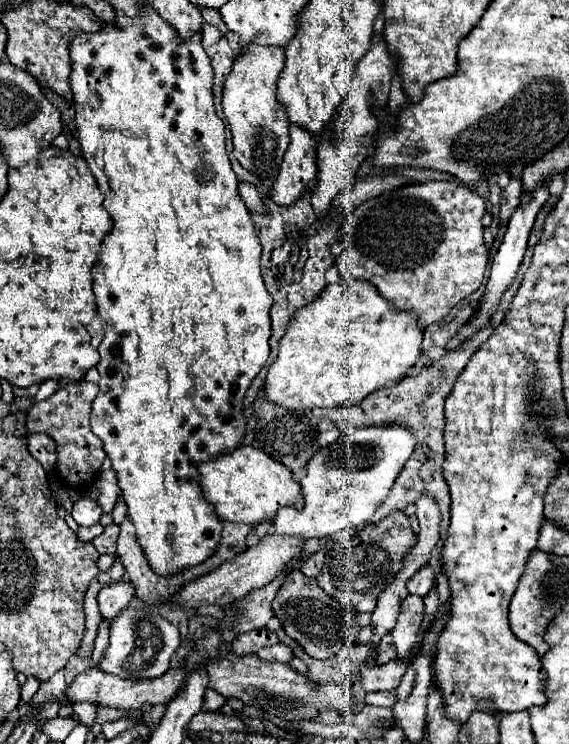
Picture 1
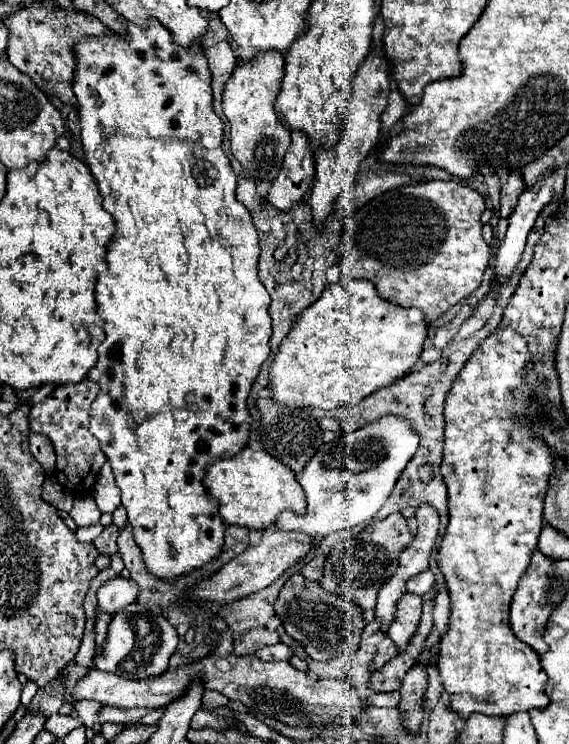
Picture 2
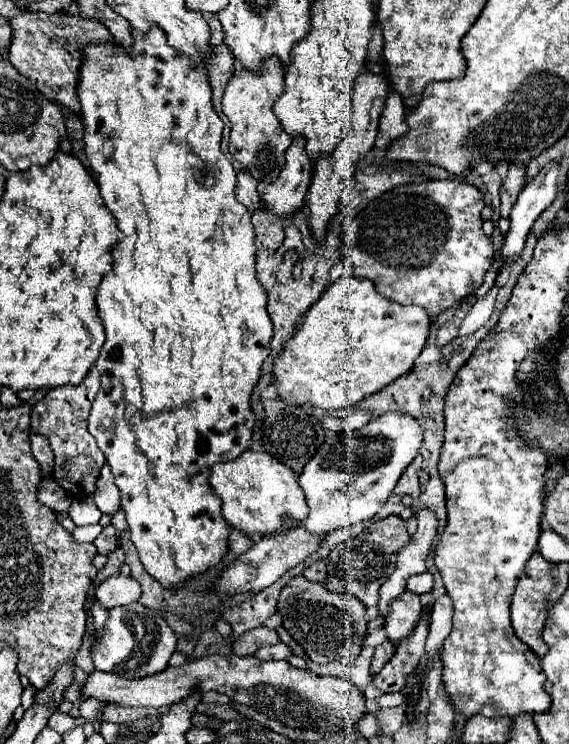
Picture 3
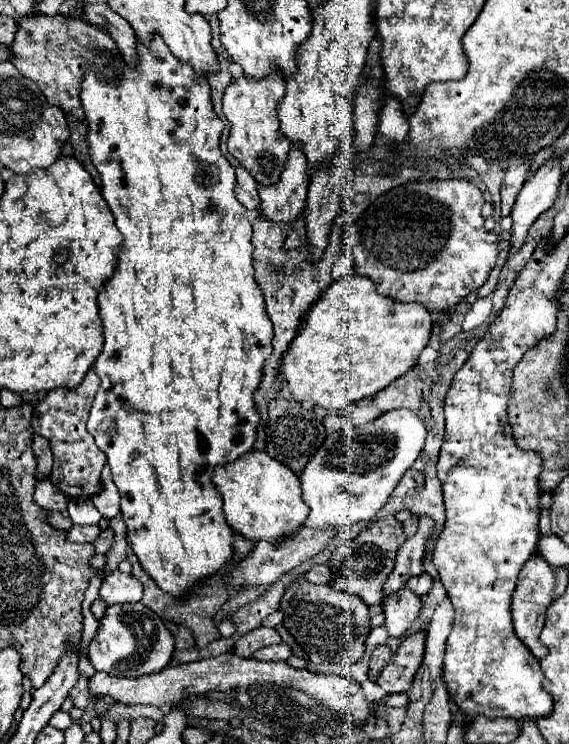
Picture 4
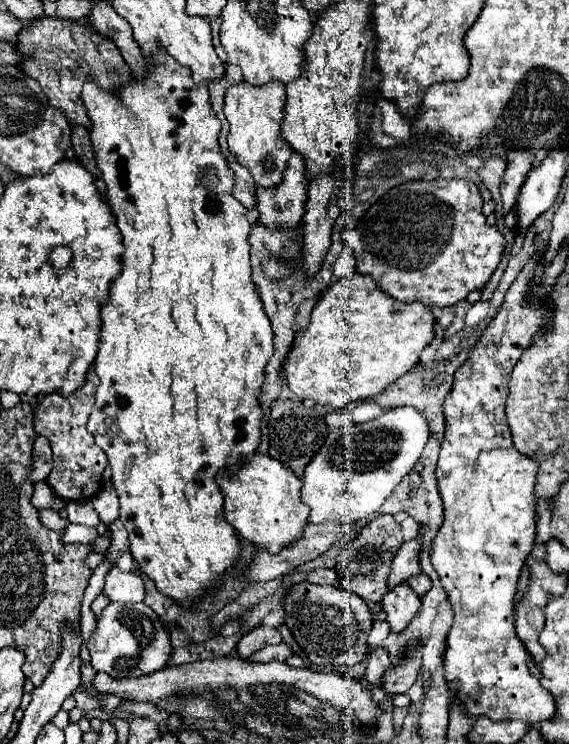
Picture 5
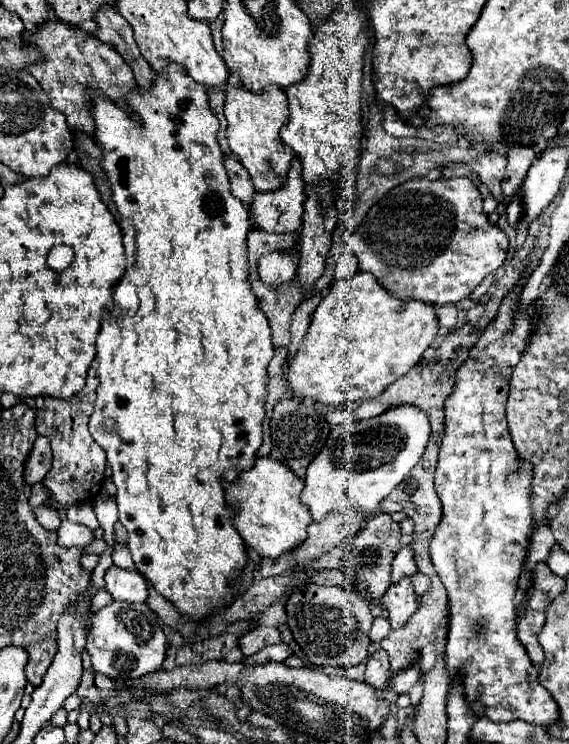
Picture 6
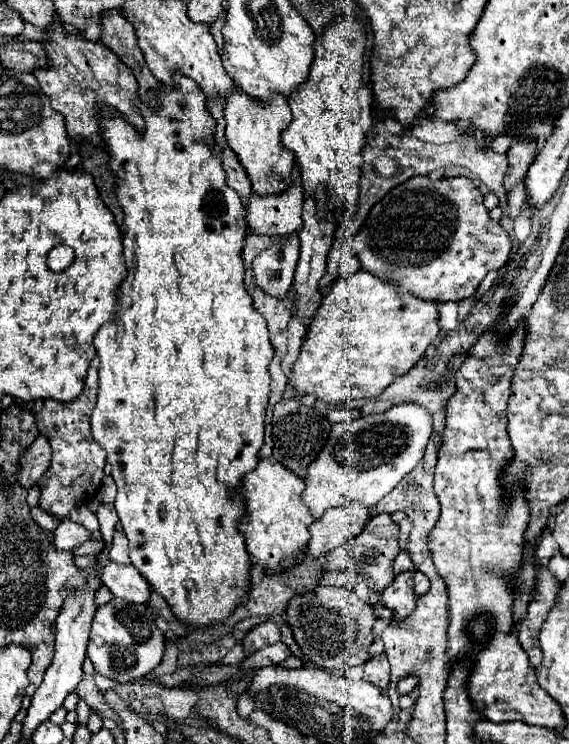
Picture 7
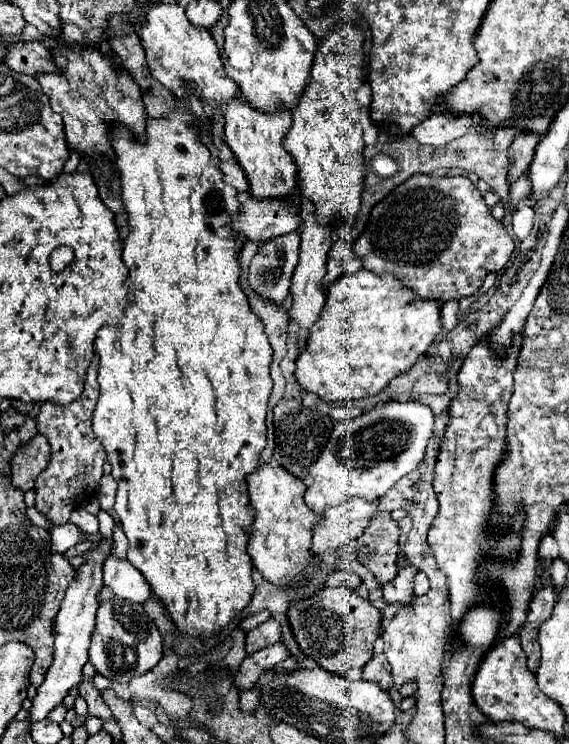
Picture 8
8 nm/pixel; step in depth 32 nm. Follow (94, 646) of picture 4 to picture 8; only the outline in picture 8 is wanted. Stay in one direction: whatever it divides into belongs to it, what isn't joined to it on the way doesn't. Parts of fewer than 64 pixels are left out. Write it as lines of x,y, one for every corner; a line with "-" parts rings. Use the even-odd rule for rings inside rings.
118,596
100,602
96,628
92,632
92,644
88,650
88,660
98,674
112,682
128,682
136,676
152,670
162,658
162,636
154,620
144,612
142,604
122,600

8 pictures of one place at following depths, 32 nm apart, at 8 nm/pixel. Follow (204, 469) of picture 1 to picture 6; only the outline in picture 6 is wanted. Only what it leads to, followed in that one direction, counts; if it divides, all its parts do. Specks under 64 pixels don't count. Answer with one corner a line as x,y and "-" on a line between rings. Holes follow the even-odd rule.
256,458
252,470
244,472
236,482
226,486
228,502
238,510
232,524
244,538
246,546
260,558
278,560
282,554
292,552
306,540
306,528
312,522
310,510
300,502
304,482
294,476
284,464
270,458

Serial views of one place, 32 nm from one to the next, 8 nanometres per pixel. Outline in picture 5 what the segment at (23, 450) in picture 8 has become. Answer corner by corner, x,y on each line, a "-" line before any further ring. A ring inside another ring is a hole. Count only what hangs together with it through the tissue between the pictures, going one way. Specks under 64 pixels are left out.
38,436
34,442
34,452
32,452
32,482
44,480
48,472
52,470
52,450
48,440
44,436

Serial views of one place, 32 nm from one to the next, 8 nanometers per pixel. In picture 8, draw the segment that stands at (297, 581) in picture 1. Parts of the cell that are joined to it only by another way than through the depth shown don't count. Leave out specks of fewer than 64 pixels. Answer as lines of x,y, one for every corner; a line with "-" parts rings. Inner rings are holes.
322,588
306,600
292,602
288,618
302,652
316,660
320,668
334,674
362,668
372,658
374,642
382,632
382,612
350,588

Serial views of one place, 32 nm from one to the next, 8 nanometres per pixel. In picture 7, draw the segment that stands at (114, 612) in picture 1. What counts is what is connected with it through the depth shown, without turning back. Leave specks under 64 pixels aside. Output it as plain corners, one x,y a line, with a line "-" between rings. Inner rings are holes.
110,560
102,570
102,582
110,588
116,598
128,602
148,602
150,598
150,584
136,572
136,568
128,564
118,564

